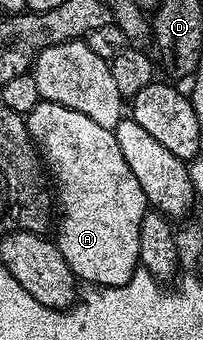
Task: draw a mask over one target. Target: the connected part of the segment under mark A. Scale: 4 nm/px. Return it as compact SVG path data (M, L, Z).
M40 100L26 114L25 121L31 140L53 179L53 190L57 195L57 226L59 222L57 245L61 256L65 256L65 264L69 264L80 283L87 282L83 284L92 287L125 284L140 269L141 222L149 203L145 192L141 192L141 184L137 184L137 176L133 176L129 164L125 164L125 156L121 156L114 130L101 128L81 112L44 100Z

